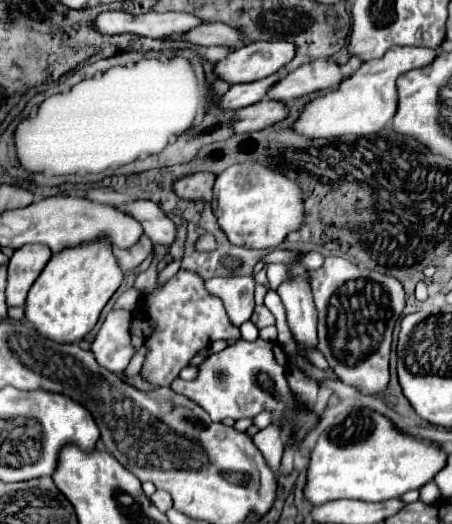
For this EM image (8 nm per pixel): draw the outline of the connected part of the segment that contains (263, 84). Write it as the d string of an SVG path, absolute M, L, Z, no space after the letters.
M272 74L268 78L256 80L256 82L248 82L248 84L234 84L222 98L222 106L224 108L246 108L258 100L266 98L266 92L270 90L270 86L274 82L278 82L282 76L280 74Z

